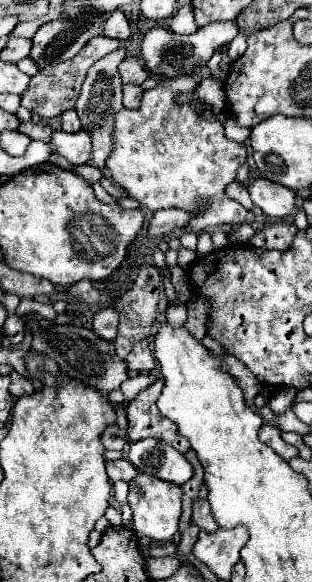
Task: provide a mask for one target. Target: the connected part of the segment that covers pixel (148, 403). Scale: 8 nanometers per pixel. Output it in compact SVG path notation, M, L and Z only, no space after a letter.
M156 379L152 385L140 391L138 397L132 399L130 405L126 407L130 443L152 437L152 439L166 441L180 453L186 453L190 449L186 437L182 437L178 433L178 427L156 409L156 401L162 393L162 387L164 387L164 381Z

